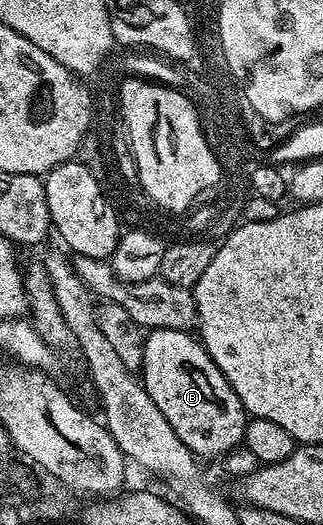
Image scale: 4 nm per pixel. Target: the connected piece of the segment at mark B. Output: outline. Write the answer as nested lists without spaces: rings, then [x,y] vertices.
[[[173,329],[150,332],[144,341],[141,382],[149,397],[153,397],[153,405],[169,421],[173,433],[200,460],[218,460],[242,444],[249,416],[221,369],[217,369],[194,334]]]

